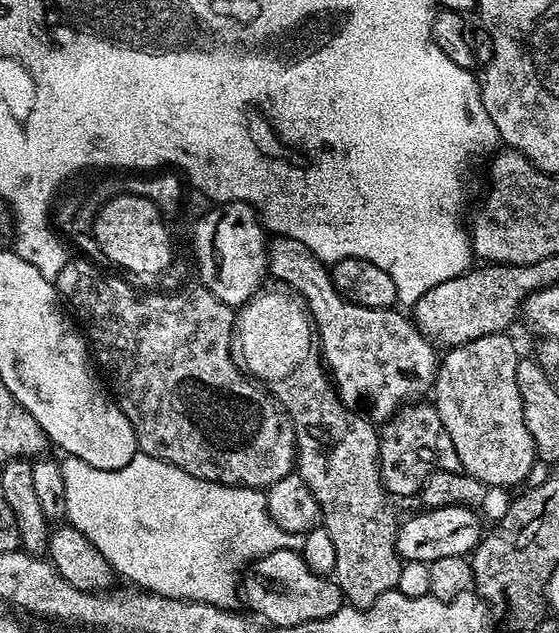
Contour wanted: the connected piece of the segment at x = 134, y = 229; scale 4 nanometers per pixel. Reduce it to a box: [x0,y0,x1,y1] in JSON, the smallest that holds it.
[91,196,173,276]

